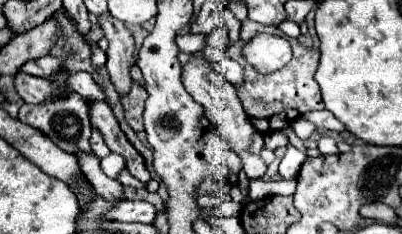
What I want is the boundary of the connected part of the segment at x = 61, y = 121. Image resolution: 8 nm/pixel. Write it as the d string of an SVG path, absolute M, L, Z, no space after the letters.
M70 94L70 98L58 98L58 102L42 102L42 106L24 104L20 108L18 120L40 130L58 148L62 148L64 152L68 152L72 156L78 156L82 152L92 154L92 148L90 148L90 142L88 142L90 140L90 116L88 116L86 106L82 106L82 102L78 102L76 94Z

